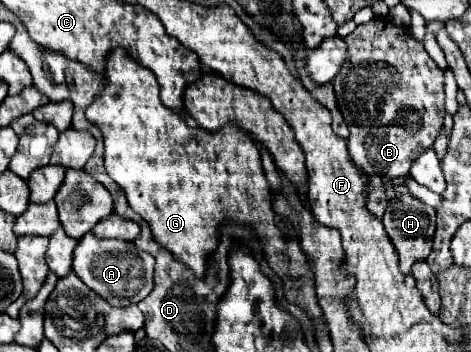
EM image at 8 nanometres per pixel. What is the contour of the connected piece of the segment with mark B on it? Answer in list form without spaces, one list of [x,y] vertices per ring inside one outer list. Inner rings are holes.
[[[373,18],[367,24],[357,26],[347,38],[349,56],[333,78],[335,96],[339,110],[349,126],[349,152],[351,160],[369,176],[407,176],[411,162],[421,154],[421,150],[429,148],[439,128],[443,126],[445,116],[445,94],[443,94],[443,70],[433,62],[433,58],[425,52],[421,42],[411,40],[407,28],[399,28],[385,18]]]

